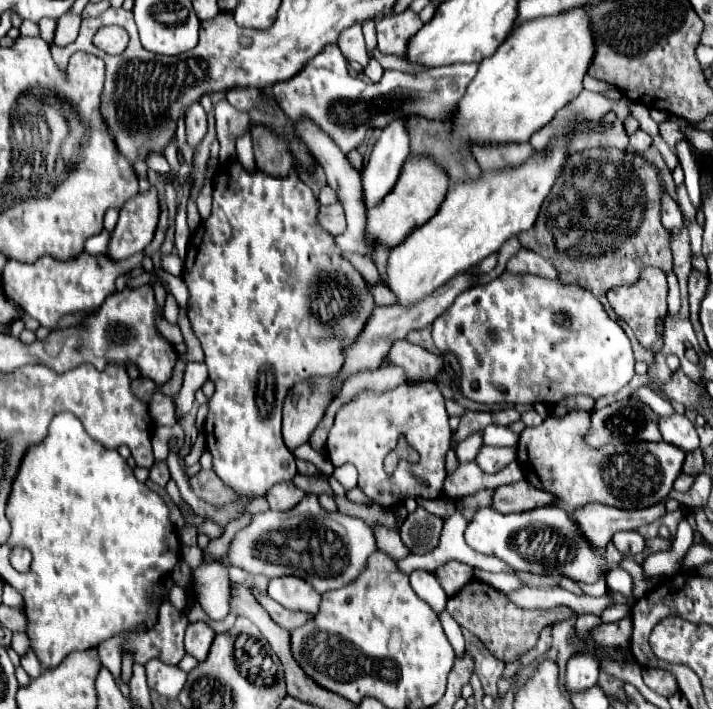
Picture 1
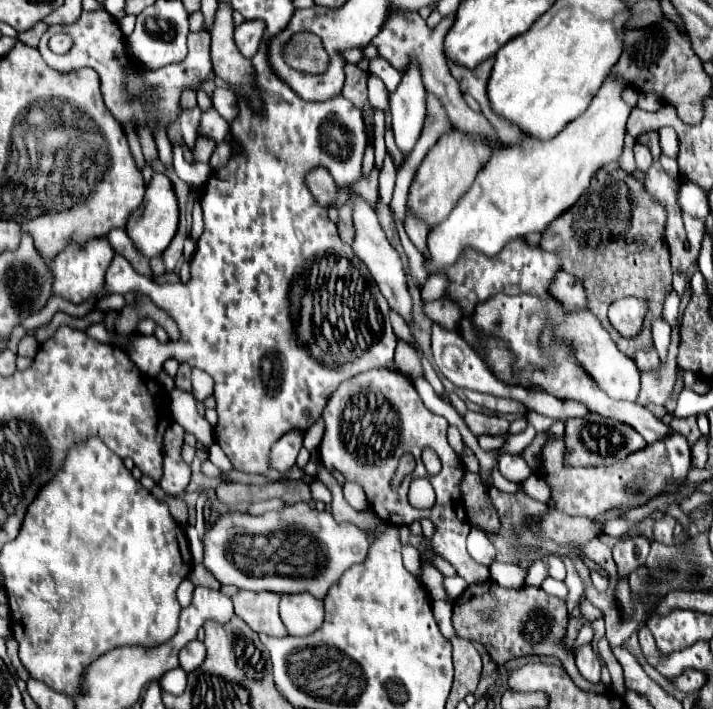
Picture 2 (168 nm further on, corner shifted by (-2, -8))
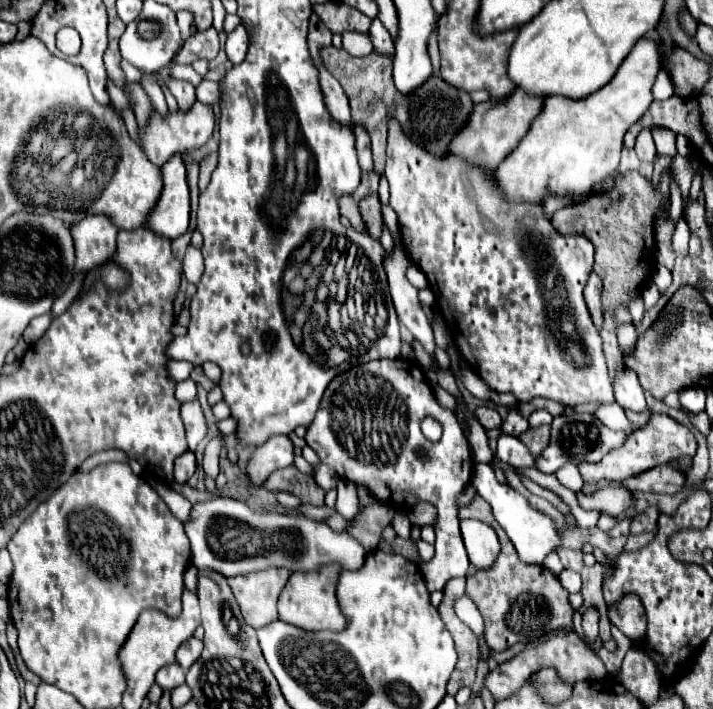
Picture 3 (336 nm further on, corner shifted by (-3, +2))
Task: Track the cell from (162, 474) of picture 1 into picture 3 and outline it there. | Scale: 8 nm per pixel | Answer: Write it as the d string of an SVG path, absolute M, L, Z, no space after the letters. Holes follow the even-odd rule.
M188 450L188 452L184 452L182 456L178 456L178 458L174 460L174 482L186 484L194 472L196 472L194 452Z

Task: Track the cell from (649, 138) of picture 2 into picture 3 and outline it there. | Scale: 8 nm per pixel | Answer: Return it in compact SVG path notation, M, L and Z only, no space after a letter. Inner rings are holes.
M653 127L652 136L658 152L664 156L674 156L676 154L676 133L669 129Z

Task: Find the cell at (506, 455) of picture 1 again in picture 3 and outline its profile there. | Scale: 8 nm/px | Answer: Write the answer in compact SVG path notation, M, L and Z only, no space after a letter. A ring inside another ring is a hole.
M502 434L498 438L498 450L496 456L514 468L534 468L534 458L530 456L528 448L514 436Z

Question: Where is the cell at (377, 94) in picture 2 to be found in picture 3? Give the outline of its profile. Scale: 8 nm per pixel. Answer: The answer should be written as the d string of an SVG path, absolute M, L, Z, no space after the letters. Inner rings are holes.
M394 116L388 118L388 146L386 146L386 170L384 172L390 182L390 206L398 214L402 244L404 244L410 260L426 274L430 290L436 296L436 306L442 312L442 318L444 318L446 326L450 328L448 332L450 332L460 356L468 362L468 366L492 390L512 392L520 402L542 396L542 398L558 400L560 404L566 404L566 406L578 406L578 404L586 404L586 402L614 404L616 396L614 396L614 390L610 384L608 366L606 366L606 358L602 352L602 338L600 338L596 326L592 324L588 308L582 298L582 288L584 288L584 284L592 272L592 264L594 264L594 248L592 248L590 240L586 240L584 236L558 234L552 228L550 220L544 218L542 206L538 206L538 204L508 204L508 202L504 202L498 196L498 192L494 190L494 186L490 184L488 174L482 172L480 168L472 168L470 164L462 162L458 156L450 156L450 170L442 170L438 166L436 156L428 154L424 148L414 144L406 134L402 134L402 126L398 124L398 120L394 120Z

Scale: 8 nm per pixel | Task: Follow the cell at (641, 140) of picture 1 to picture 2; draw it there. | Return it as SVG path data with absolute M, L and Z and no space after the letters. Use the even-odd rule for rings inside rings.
M635 142L635 162L637 162L639 170L643 170L643 172L647 172L649 166L653 164L653 156L651 156L649 148L641 142Z

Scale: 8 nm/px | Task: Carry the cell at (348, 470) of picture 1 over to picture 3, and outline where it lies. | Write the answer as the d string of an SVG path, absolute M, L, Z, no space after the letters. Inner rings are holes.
M338 480L338 500L336 500L336 510L348 520L352 518L360 506L358 506L358 488L356 484L348 480Z

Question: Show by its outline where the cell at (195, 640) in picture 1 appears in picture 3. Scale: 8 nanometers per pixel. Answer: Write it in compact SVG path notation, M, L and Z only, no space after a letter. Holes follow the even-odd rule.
M192 636L192 638L188 638L186 642L180 644L180 648L178 648L178 652L176 652L176 662L178 662L184 670L188 670L190 664L194 664L194 660L198 660L200 652L202 652L202 640L198 640L198 638Z

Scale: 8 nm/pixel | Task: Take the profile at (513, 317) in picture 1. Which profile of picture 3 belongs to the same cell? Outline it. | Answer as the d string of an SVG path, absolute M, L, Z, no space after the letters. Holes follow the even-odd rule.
M624 362L616 366L616 384L614 384L614 394L618 404L624 410L634 410L642 412L646 408L646 398L644 390L638 384L638 374L632 368L626 368Z

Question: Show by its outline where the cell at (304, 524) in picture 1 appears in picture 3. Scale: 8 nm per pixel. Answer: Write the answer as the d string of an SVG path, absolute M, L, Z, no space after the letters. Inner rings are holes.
M218 496L208 502L194 504L188 522L184 522L186 534L190 538L192 564L200 570L210 568L222 576L242 576L246 572L258 572L262 568L290 568L290 572L316 572L326 564L340 564L342 570L358 570L364 564L366 550L364 546L352 538L348 532L332 530L324 520L312 520L302 512L254 512L244 502Z

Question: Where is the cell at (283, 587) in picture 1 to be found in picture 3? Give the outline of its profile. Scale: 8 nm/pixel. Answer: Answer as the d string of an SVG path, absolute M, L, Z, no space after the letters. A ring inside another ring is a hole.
M334 564L324 566L318 572L292 574L278 598L280 620L304 630L342 630L346 626L346 618L342 616L338 600L336 600L338 574L340 574L340 568Z

